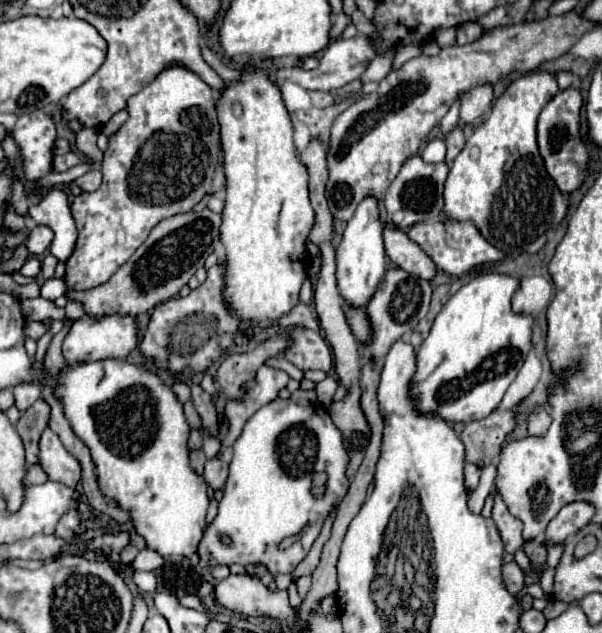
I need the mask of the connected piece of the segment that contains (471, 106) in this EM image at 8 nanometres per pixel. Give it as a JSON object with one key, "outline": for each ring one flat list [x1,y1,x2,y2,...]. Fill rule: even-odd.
{"outline":[[492,83,476,85,470,91,462,95,462,105,460,105,460,121,462,123,472,123,476,121,492,103,494,99,494,87]]}

